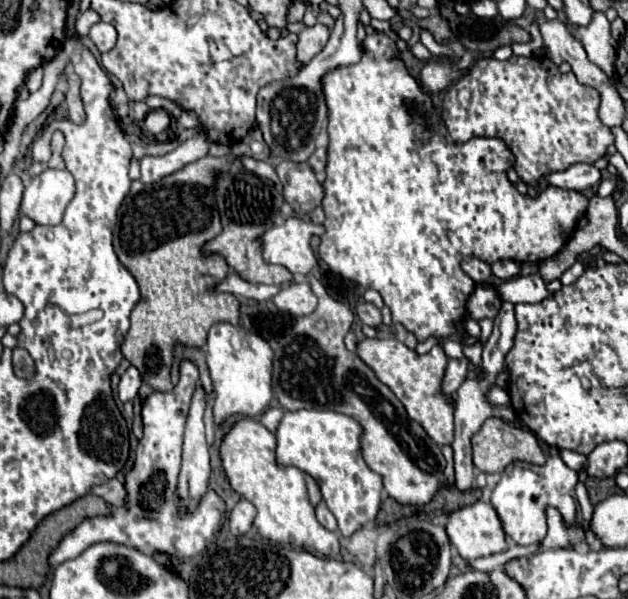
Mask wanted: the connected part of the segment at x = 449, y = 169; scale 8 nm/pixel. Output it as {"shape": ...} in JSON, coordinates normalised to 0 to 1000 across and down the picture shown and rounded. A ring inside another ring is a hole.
{"shape":[[[599,50],[596,57],[583,57],[580,67],[573,67],[576,97],[567,107],[557,107],[551,114],[532,114],[532,120],[519,124],[519,134],[513,134],[513,147],[519,154],[519,177],[522,177],[522,274],[519,274],[519,301],[516,301],[516,334],[513,347],[519,354],[516,381],[519,389],[511,394],[506,414],[506,427],[522,441],[522,447],[535,457],[541,457],[551,467],[561,467],[580,481],[596,481],[608,491],[611,508],[624,518],[627,538],[637,538],[650,554],[656,554],[666,571],[675,571],[678,564],[691,561],[720,561],[723,541],[739,534],[742,524],[742,503],[755,486],[758,474],[752,464],[745,464],[732,437],[742,427],[761,427],[764,434],[774,434],[777,441],[787,441],[793,434],[818,434],[825,441],[860,441],[863,434],[882,431],[901,417],[901,407],[908,404],[908,394],[920,381],[920,371],[933,361],[936,351],[936,327],[930,321],[901,321],[895,314],[873,311],[857,327],[828,324],[825,314],[809,301],[806,280],[818,270],[815,254],[806,247],[806,240],[793,230],[752,230],[739,240],[723,240],[713,227],[704,220],[704,197],[697,194],[688,160],[672,147],[672,140],[650,120],[646,104],[634,97],[634,80],[627,63],[621,63],[611,50]]]}

